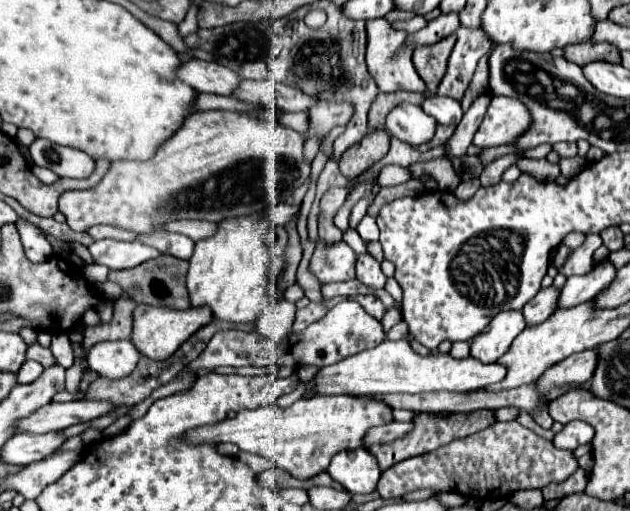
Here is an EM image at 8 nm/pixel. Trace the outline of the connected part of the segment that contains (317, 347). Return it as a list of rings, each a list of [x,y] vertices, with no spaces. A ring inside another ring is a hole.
[[[346,299],[334,305],[320,321],[314,325],[308,325],[302,333],[290,333],[280,343],[272,343],[264,339],[258,331],[242,331],[242,329],[226,329],[218,331],[202,351],[198,359],[194,359],[188,367],[182,369],[182,373],[198,373],[200,369],[214,369],[220,365],[254,365],[254,367],[302,367],[302,365],[314,365],[324,367],[342,361],[348,355],[354,355],[364,349],[372,349],[374,345],[380,345],[386,339],[386,333],[376,317],[366,313],[360,303]]]

